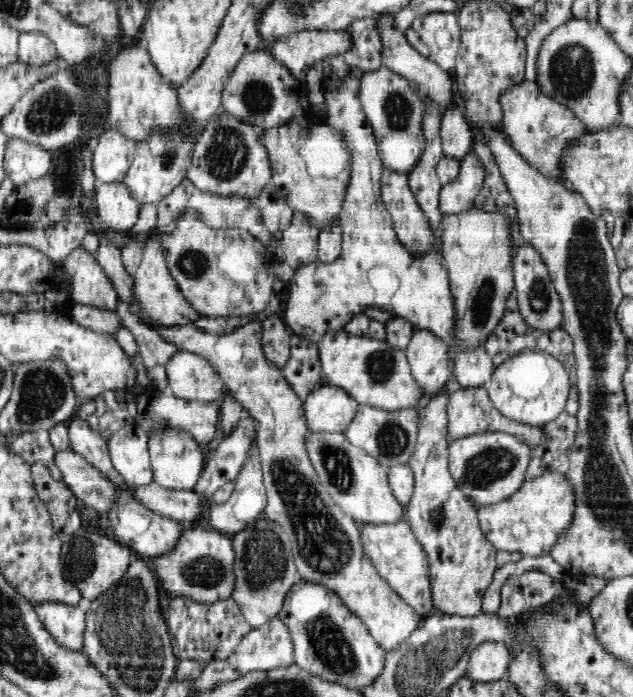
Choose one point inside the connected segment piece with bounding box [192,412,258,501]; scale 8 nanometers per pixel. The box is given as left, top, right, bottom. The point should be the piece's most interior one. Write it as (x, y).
(231, 451)

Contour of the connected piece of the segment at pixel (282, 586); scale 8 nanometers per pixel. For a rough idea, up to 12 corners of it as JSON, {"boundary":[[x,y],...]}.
{"boundary":[[258,518],[232,536],[231,597],[252,628],[301,580],[286,531]]}

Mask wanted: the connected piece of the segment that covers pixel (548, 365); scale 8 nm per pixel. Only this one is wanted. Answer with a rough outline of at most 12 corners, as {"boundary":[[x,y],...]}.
{"boundary":[[541,350],[495,367],[485,389],[517,423],[543,427],[574,386]]}

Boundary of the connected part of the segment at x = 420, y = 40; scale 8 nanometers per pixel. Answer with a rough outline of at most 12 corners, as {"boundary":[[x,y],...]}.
{"boundary":[[452,12],[415,17],[408,43],[452,73],[461,29]]}

